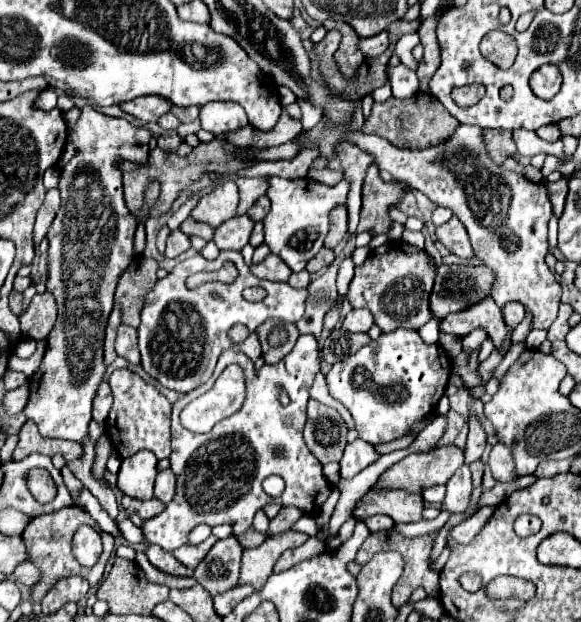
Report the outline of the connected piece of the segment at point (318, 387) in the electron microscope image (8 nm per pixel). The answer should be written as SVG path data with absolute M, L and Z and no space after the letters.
M316 374L316 378L314 378L314 384L312 384L312 388L310 388L310 398L314 398L314 400L318 400L318 402L322 402L322 404L326 404L326 406L332 406L332 408L336 408L340 414L342 414L342 418L344 418L344 422L348 424L348 428L352 428L354 426L354 420L352 420L352 416L350 416L350 412L338 402L338 400L334 400L330 394L328 394L328 388L326 388L326 378L324 378L324 374Z

